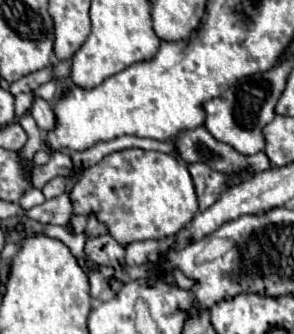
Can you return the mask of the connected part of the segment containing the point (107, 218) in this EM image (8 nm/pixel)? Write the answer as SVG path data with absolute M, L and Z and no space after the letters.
M140 148L112 152L104 156L98 164L84 168L74 188L68 192L68 196L72 202L72 214L80 216L96 214L96 218L108 228L108 234L122 246L128 246L138 240L142 242L142 240L172 238L174 234L178 234L178 230L182 230L182 226L188 226L192 218L198 214L198 200L186 164L172 154L140 150Z

